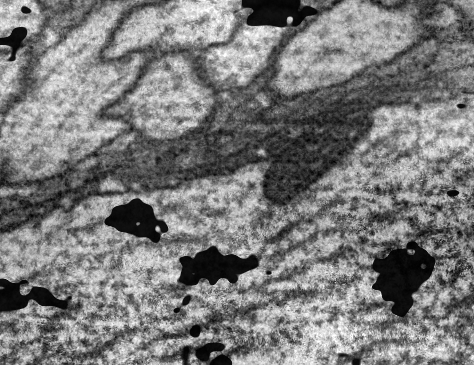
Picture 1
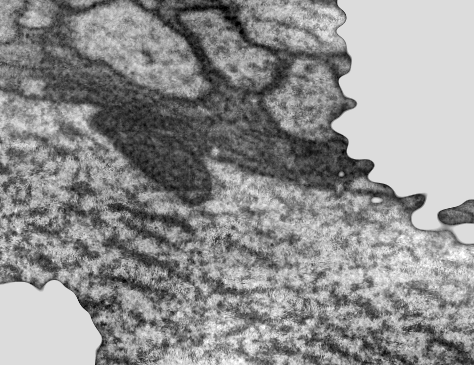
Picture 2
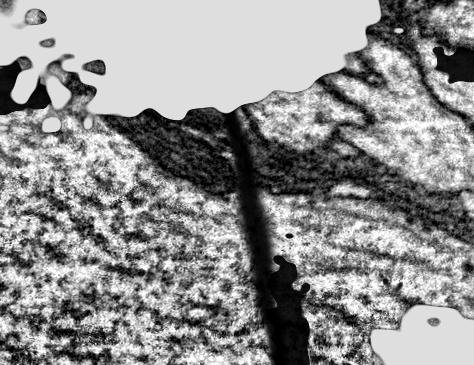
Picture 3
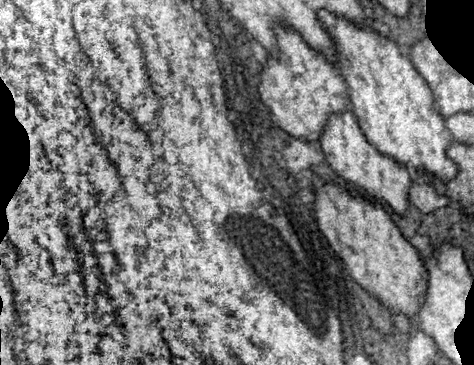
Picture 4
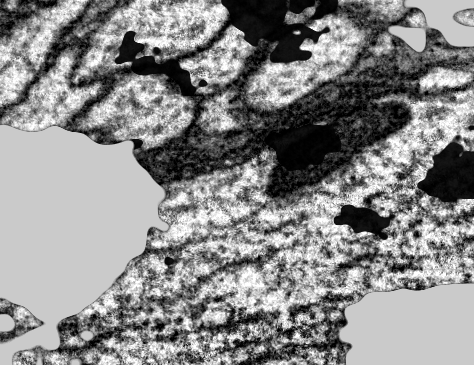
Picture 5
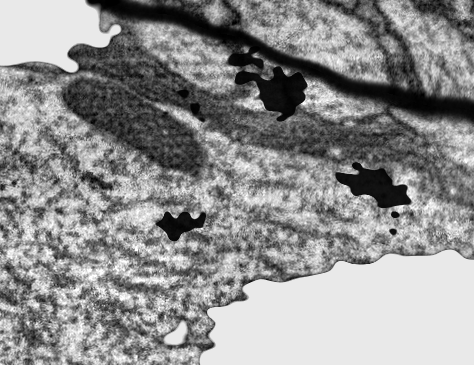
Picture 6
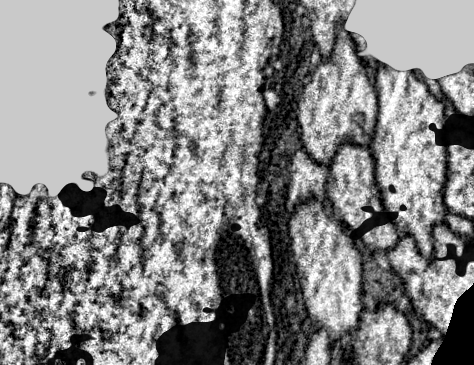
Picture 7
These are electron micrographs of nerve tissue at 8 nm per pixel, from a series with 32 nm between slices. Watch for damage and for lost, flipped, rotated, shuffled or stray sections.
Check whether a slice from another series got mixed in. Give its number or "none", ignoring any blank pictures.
none

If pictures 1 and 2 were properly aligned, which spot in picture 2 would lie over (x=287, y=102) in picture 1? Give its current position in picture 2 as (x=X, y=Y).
(x=186, y=102)

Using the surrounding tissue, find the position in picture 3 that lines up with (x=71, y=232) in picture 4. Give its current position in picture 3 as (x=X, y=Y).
(x=226, y=346)

